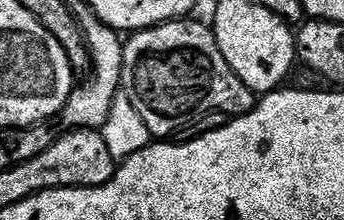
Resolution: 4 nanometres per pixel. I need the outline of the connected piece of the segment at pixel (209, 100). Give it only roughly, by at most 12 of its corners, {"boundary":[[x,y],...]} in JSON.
{"boundary":[[208,23],[124,41],[121,87],[154,138],[258,97]]}

